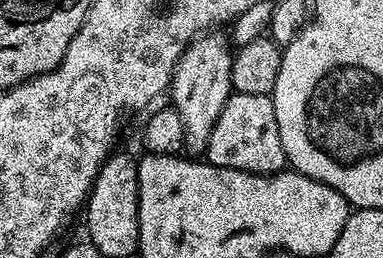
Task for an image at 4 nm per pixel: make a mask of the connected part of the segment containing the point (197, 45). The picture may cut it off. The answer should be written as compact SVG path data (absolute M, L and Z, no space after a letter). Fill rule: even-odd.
M203 33L191 40L183 50L183 56L177 61L175 72L171 75L169 86L170 106L181 117L185 125L183 146L186 154L199 157L206 152L209 133L225 109L225 101L233 93L231 89L231 60L232 48L228 40L219 33ZM228 47L228 48L227 48Z

